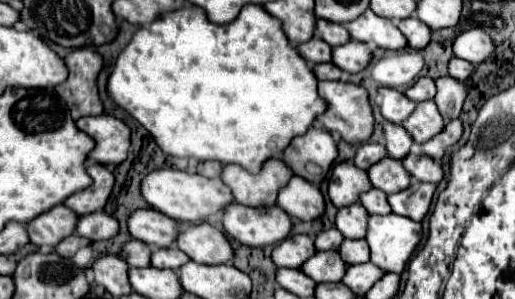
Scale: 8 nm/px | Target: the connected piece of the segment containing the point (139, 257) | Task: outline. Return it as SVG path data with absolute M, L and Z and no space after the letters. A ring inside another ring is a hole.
M129 241L123 251L121 257L131 265L131 267L149 267L151 265L151 247L147 247L143 241Z

